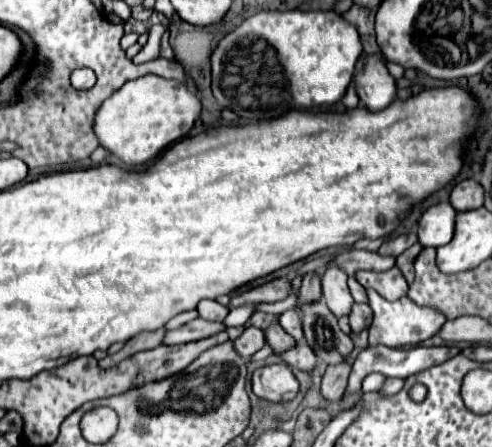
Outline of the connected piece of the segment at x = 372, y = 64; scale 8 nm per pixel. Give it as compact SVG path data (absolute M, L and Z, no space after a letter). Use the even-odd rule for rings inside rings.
M379 53L365 57L363 69L355 73L355 83L361 103L371 111L383 109L395 99L395 79L389 75Z

